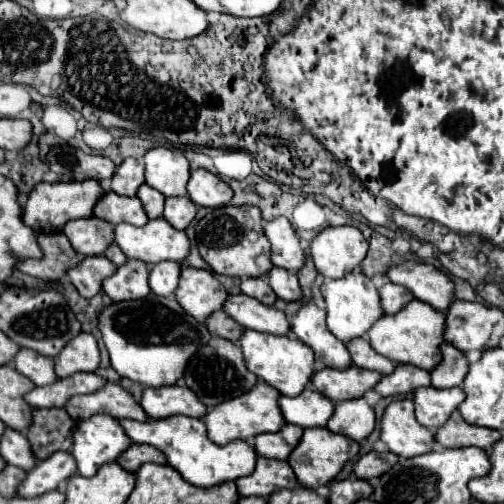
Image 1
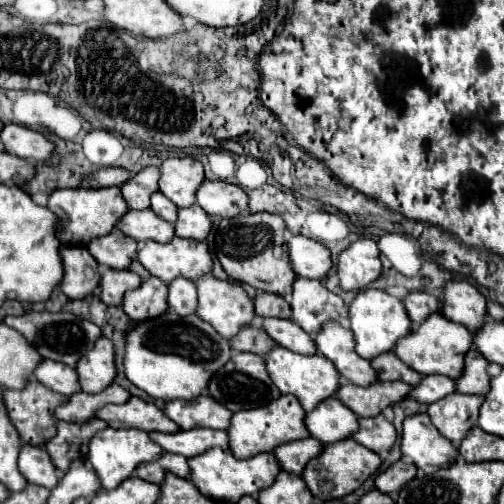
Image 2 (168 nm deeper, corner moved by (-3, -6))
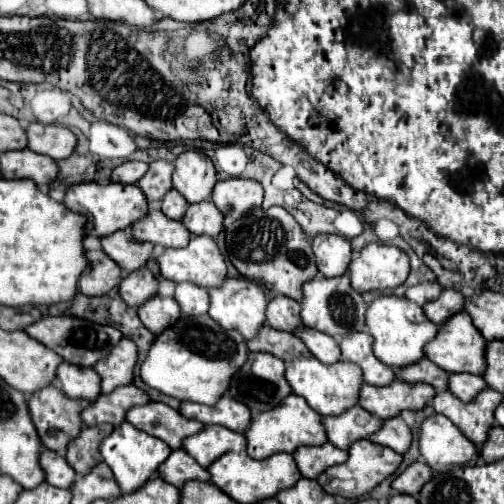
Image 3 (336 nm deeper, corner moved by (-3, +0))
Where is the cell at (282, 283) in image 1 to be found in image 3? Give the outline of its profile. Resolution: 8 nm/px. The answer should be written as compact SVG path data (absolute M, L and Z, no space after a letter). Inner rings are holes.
M316 277L308 281L304 287L304 299L302 299L302 321L306 327L316 329L320 333L332 335L336 341L346 337L352 331L368 331L366 327L366 303L358 291L352 289L350 277Z

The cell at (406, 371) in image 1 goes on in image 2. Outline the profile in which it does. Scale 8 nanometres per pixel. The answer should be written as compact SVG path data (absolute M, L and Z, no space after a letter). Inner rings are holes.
M428 375L428 377L422 377L422 381L418 385L412 387L410 397L416 399L418 403L426 403L428 405L428 403L434 403L436 399L442 399L448 393L454 393L450 377Z

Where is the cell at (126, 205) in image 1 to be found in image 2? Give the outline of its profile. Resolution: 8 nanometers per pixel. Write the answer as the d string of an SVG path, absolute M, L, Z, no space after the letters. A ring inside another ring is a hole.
M128 209L126 215L122 215L118 219L116 229L120 229L124 235L132 237L134 241L154 239L154 241L166 243L174 235L174 225L160 219L152 209L144 209L144 211Z

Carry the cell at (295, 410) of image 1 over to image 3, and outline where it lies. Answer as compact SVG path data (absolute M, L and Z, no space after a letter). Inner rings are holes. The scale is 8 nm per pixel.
M360 405L348 409L336 417L324 417L322 423L326 427L328 441L344 451L354 441L368 439L372 433L376 433L382 427L382 419L374 417L372 413L368 413Z

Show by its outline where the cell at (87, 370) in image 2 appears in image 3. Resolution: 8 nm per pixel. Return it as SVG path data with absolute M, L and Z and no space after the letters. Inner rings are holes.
M122 339L116 349L112 349L112 355L104 357L104 361L98 361L94 365L96 373L102 377L102 393L108 395L116 387L132 385L134 381L134 365L138 361L138 347L130 339Z

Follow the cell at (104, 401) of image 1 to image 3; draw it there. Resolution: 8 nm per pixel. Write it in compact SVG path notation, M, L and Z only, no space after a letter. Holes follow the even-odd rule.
M154 401L128 411L126 421L132 423L136 429L166 441L172 449L182 449L184 439L204 429L204 423L186 419L176 409Z

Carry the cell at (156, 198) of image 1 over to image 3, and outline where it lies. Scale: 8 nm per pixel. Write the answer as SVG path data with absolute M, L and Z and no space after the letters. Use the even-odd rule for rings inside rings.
M170 189L166 193L166 197L162 199L162 213L170 219L176 219L176 221L182 221L184 213L188 209L188 201L176 191L176 189Z

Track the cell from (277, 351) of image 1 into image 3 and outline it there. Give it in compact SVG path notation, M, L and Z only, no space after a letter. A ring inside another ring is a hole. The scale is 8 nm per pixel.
M298 357L286 367L286 379L296 395L304 397L308 405L318 411L320 415L338 415L346 409L354 407L360 397L360 389L364 385L362 369L358 365L352 365L348 361L340 361L336 365L324 365L318 359L306 359Z

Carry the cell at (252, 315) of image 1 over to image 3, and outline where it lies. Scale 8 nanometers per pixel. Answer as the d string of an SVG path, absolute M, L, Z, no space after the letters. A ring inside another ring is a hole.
M308 327L298 329L294 335L300 337L306 343L310 353L318 361L324 361L326 365L332 365L332 363L340 361L340 345L338 345L338 341L334 337L324 335L320 331L314 331L314 329L308 329Z

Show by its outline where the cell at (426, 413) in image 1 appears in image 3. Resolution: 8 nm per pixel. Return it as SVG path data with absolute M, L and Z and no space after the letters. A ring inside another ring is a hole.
M484 389L478 393L474 403L462 403L458 397L454 397L450 391L436 393L432 407L436 413L446 415L472 443L478 447L486 443L488 429L492 429L494 411L496 405L500 405L502 393L494 389Z

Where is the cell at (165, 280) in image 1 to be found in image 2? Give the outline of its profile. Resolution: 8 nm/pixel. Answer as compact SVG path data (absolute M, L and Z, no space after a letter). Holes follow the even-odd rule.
M176 277L168 283L168 305L180 315L196 311L196 285L190 279Z

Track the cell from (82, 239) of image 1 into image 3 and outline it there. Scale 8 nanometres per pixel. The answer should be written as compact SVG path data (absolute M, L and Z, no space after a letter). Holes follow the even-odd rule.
M116 231L116 233L106 235L102 239L102 249L124 271L132 273L132 271L136 271L136 269L140 269L140 267L144 267L148 263L148 259L152 257L154 245L144 243L144 241L136 241L130 233L126 235L124 231Z

